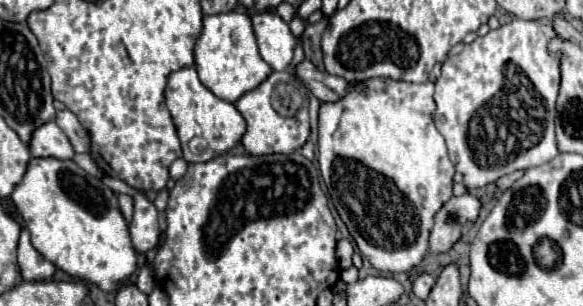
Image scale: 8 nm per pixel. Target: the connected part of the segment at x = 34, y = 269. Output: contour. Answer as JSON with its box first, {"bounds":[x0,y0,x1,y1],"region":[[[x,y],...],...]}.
{"bounds":[19,228,55,280],"region":[[[23,228],[19,238],[19,268],[23,280],[51,280],[55,274],[55,264],[45,260],[29,240],[29,232]]]}

